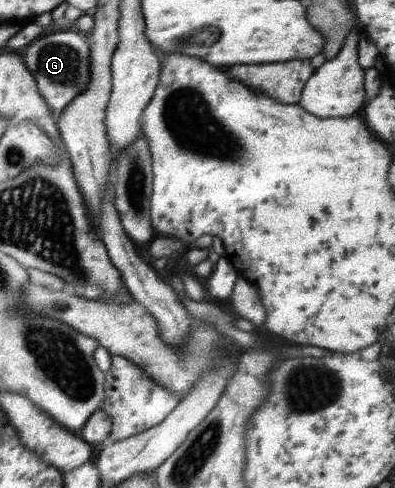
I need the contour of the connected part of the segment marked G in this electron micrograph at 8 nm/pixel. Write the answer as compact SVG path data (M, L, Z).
M51 29L27 45L23 57L35 78L41 98L52 111L62 112L90 80L90 47L87 35L76 29Z

